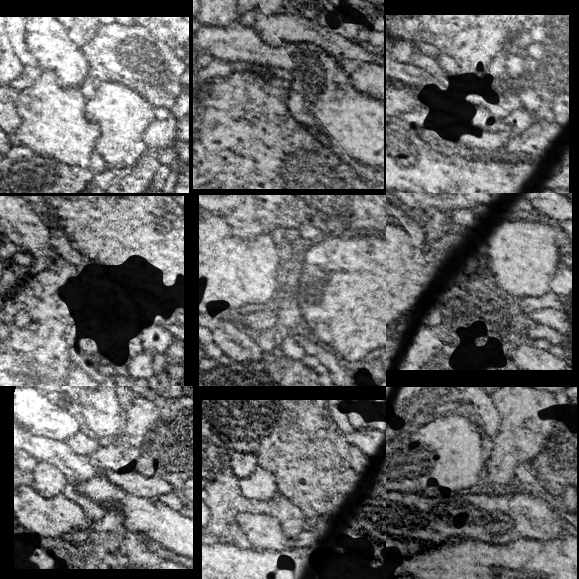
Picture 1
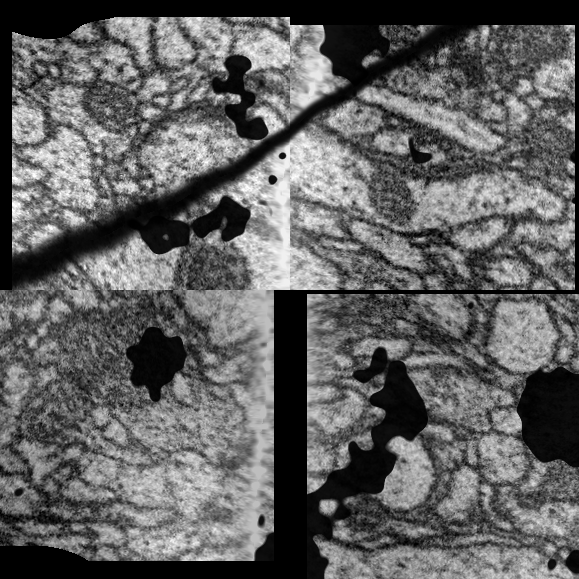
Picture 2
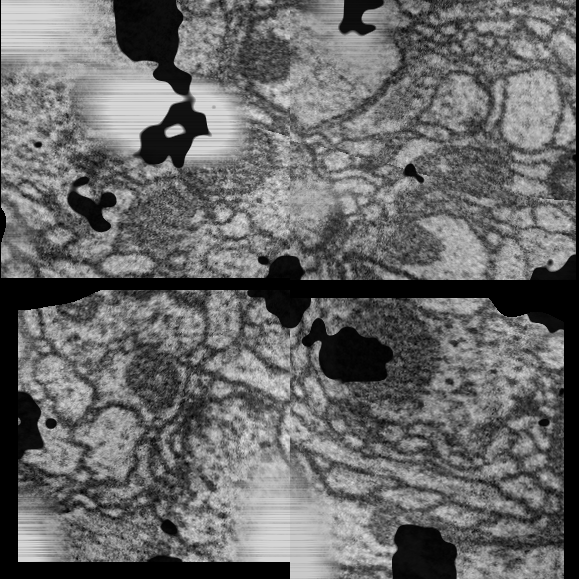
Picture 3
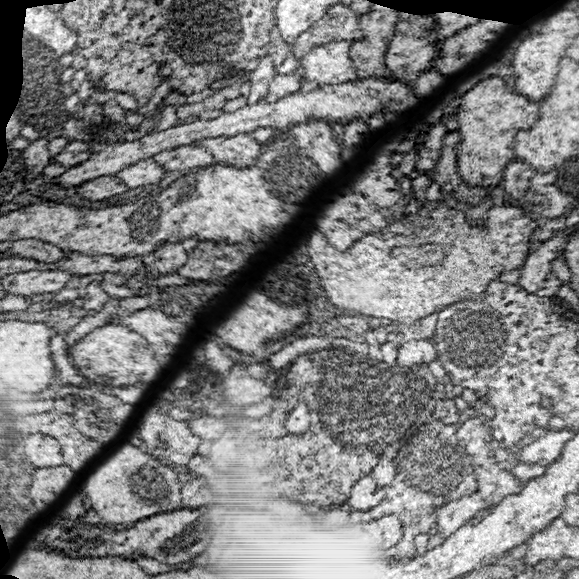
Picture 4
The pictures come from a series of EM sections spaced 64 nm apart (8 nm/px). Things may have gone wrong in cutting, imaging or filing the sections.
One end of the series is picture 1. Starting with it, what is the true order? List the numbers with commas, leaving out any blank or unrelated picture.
1, 3, 4, 2

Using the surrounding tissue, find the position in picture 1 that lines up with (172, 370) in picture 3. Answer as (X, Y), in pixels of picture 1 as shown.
(170, 62)

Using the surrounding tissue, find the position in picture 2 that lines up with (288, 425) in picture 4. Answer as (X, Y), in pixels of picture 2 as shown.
(190, 399)

